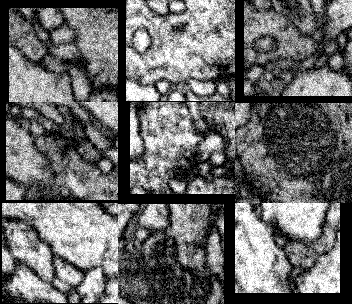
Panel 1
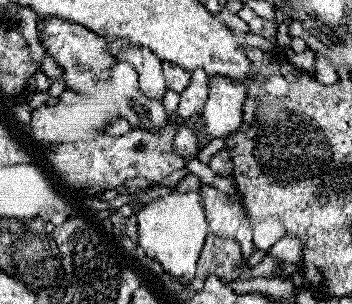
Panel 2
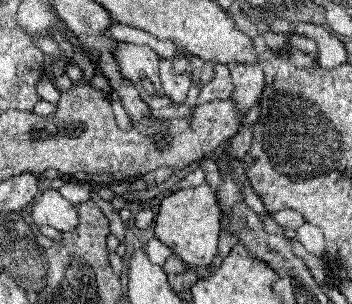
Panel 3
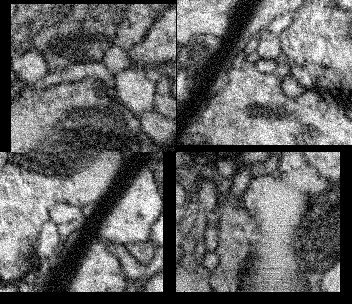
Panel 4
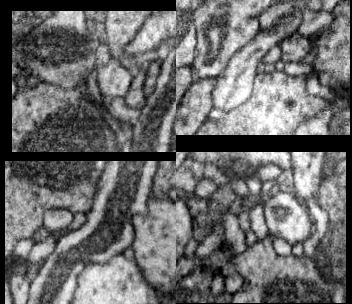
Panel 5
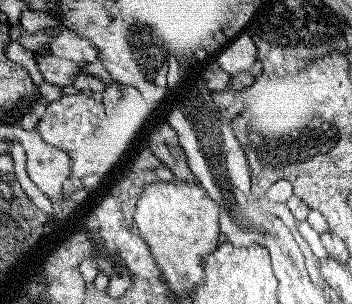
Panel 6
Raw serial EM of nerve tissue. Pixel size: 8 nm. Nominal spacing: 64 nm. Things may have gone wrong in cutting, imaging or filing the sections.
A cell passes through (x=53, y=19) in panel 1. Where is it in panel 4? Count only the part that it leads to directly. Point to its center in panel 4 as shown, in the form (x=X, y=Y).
(x=66, y=213)

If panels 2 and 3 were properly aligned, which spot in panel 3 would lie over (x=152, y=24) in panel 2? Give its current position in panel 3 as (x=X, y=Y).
(x=171, y=21)

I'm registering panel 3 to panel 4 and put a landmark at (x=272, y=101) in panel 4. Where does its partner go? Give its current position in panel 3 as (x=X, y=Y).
(x=58, y=120)

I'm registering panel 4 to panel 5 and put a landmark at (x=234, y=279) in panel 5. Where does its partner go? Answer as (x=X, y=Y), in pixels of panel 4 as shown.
(x=213, y=259)

